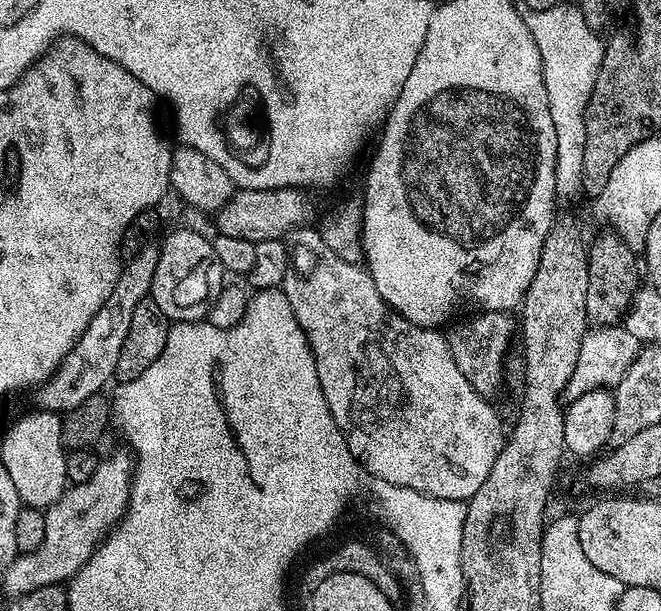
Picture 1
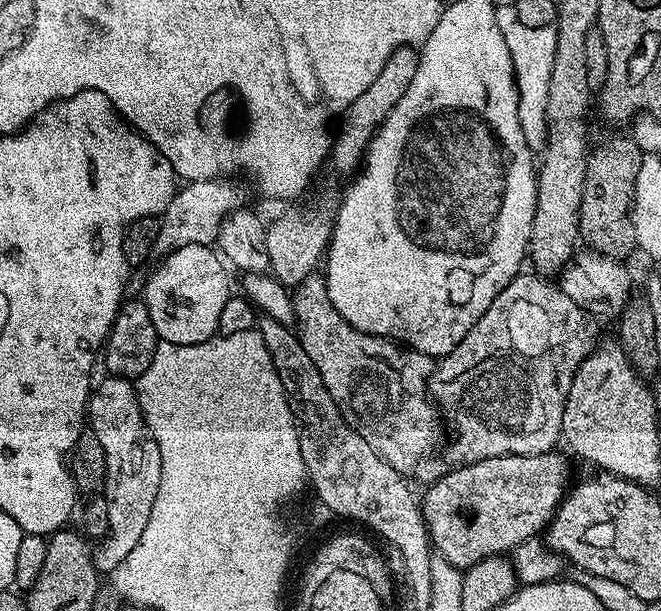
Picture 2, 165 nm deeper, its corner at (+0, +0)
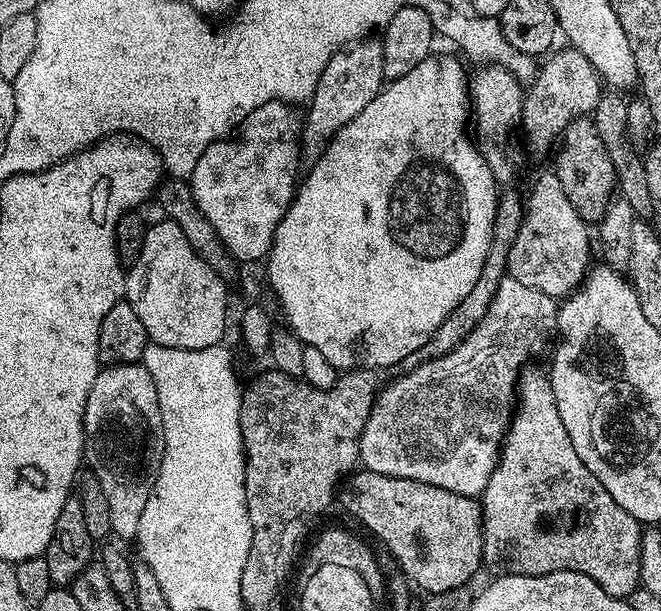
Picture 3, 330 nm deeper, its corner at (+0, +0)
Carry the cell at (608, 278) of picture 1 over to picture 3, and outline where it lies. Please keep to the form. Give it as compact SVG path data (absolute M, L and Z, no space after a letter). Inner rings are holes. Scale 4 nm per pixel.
M591 119L573 120L565 128L555 156L554 171L556 177L561 190L566 194L566 198L570 198L574 210L578 210L578 214L586 222L600 221L613 199L618 177L610 154L606 154L606 146L602 146L602 138L598 138L596 127L593 126Z

